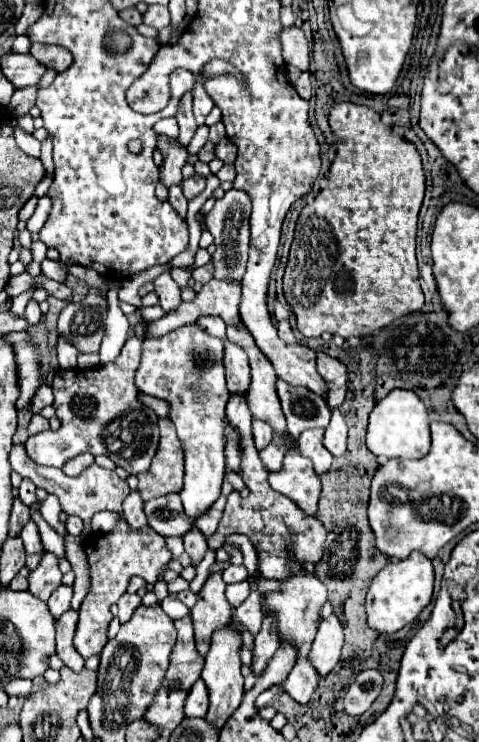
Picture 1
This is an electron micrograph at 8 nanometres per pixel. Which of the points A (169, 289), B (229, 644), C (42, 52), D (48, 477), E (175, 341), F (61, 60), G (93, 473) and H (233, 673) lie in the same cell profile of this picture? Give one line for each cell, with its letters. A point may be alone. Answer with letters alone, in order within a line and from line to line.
A
B H
C F
D G
E

